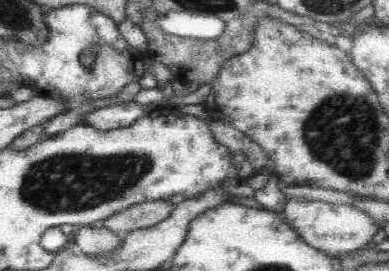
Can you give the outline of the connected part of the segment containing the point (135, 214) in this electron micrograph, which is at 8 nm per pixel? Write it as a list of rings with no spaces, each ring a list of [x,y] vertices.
[[[169,200],[136,203],[107,217],[100,225],[122,238],[131,231],[156,225],[166,219],[172,209],[173,205]]]

